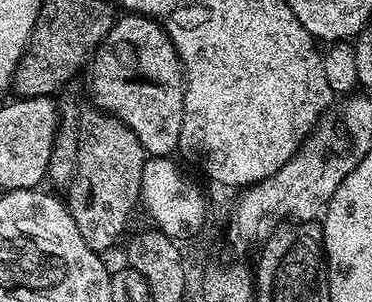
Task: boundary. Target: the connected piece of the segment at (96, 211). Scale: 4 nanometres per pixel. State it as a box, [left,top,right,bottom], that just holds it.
[68,105,148,253]

